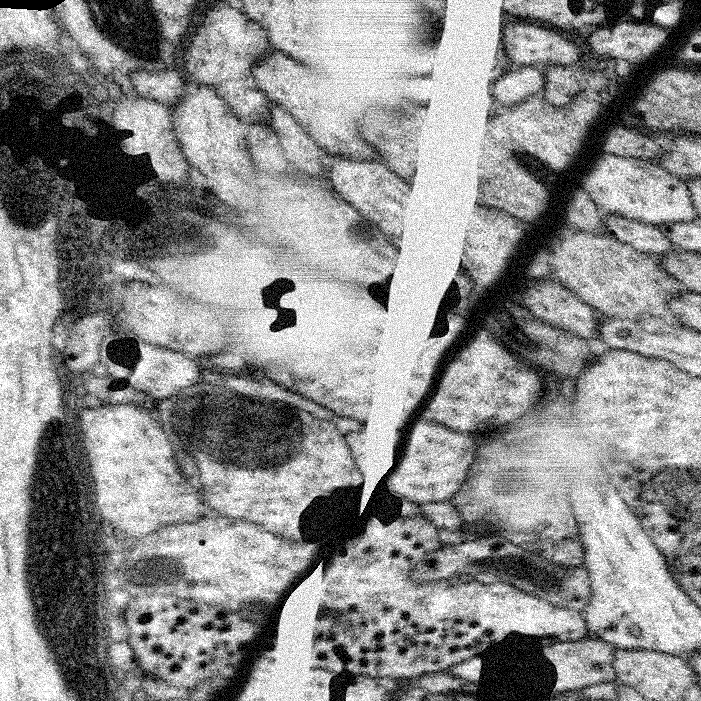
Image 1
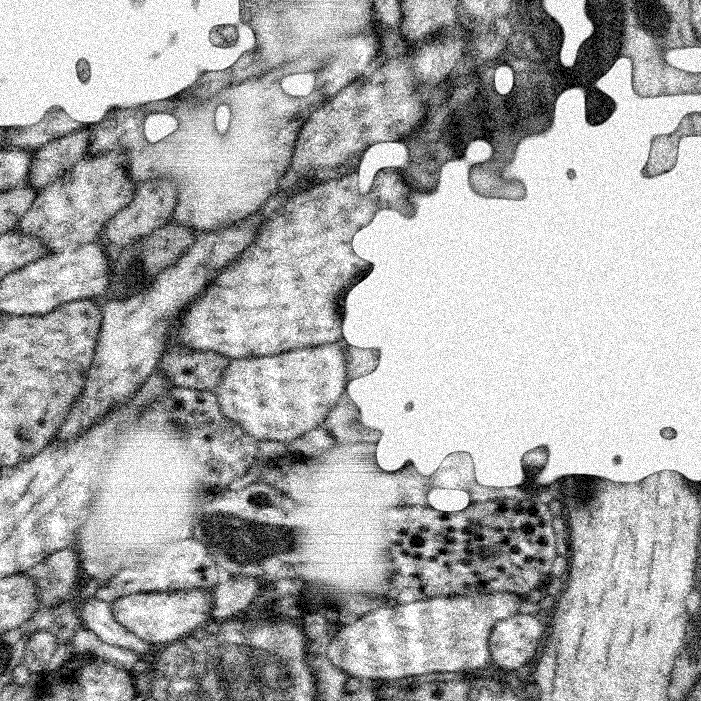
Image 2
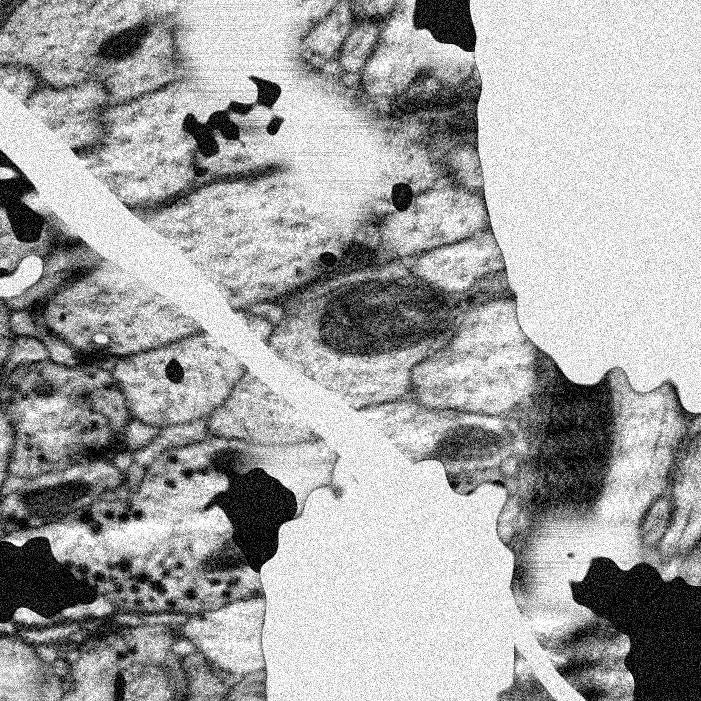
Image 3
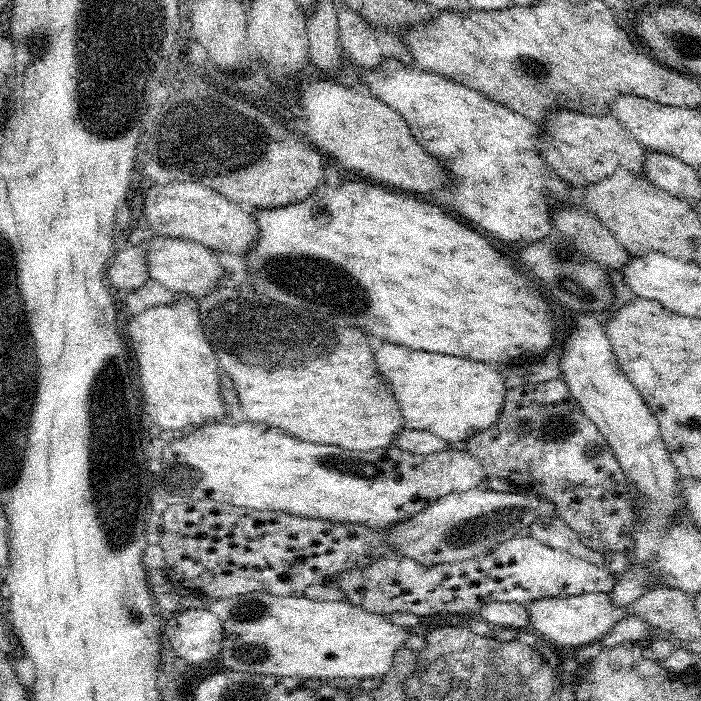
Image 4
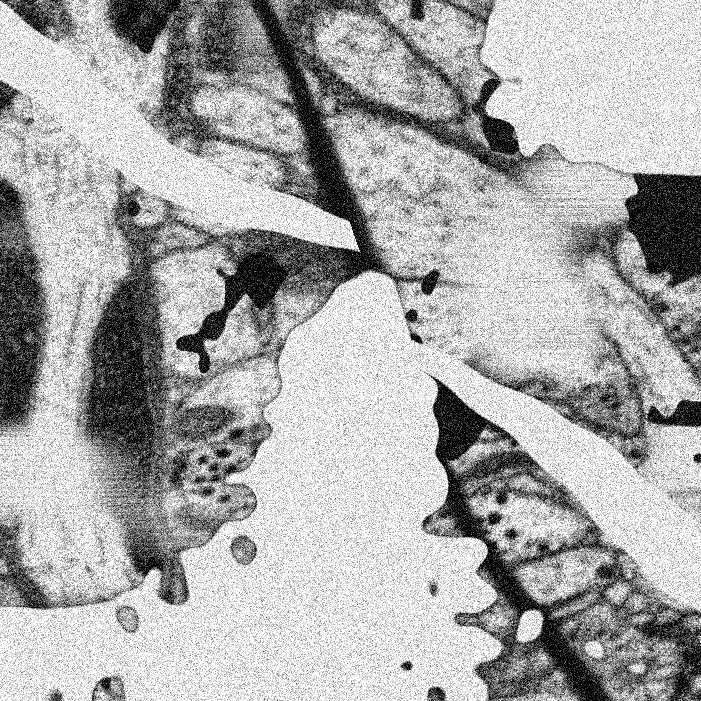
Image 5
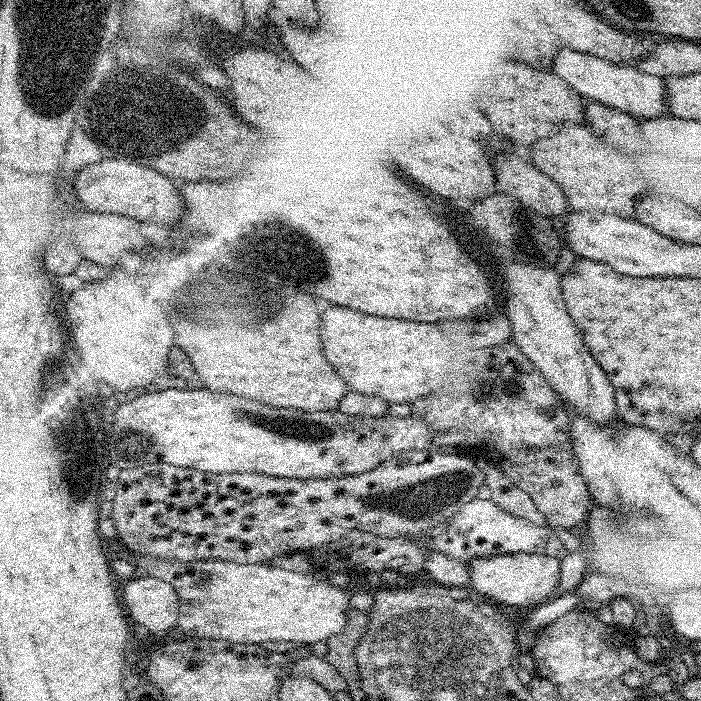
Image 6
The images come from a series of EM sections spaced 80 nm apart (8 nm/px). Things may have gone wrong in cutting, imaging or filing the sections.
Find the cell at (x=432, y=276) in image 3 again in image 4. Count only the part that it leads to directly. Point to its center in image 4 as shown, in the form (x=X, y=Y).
(x=182, y=265)

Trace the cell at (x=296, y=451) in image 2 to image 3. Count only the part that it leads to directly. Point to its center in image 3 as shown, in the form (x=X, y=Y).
(x=186, y=435)

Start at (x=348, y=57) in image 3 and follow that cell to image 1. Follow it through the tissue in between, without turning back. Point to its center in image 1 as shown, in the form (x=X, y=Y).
(x=265, y=147)

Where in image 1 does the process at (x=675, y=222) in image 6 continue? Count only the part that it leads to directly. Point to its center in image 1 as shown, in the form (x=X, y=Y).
(x=694, y=311)

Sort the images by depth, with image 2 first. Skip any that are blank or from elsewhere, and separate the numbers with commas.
2, 6, 4, 5, 1, 3

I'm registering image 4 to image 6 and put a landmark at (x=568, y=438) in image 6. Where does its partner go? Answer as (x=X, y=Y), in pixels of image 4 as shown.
(x=608, y=477)

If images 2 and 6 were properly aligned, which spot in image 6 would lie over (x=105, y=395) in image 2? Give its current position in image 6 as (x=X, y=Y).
(x=554, y=356)

